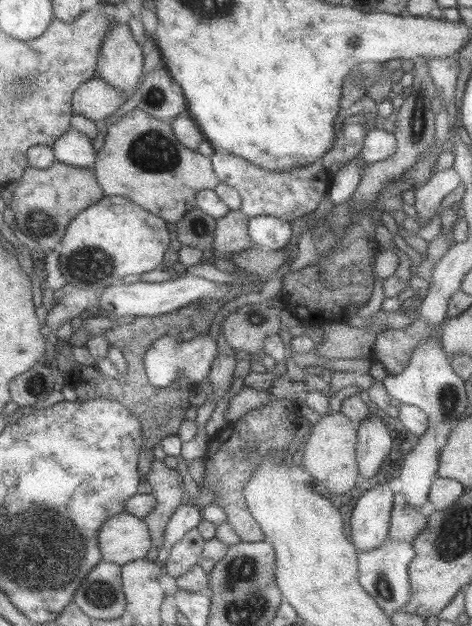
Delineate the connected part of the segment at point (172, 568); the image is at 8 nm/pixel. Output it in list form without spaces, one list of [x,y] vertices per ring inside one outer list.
[[[197,528],[188,531],[178,543],[170,547],[170,555],[163,565],[164,573],[174,577],[188,572],[201,560],[205,538]]]

